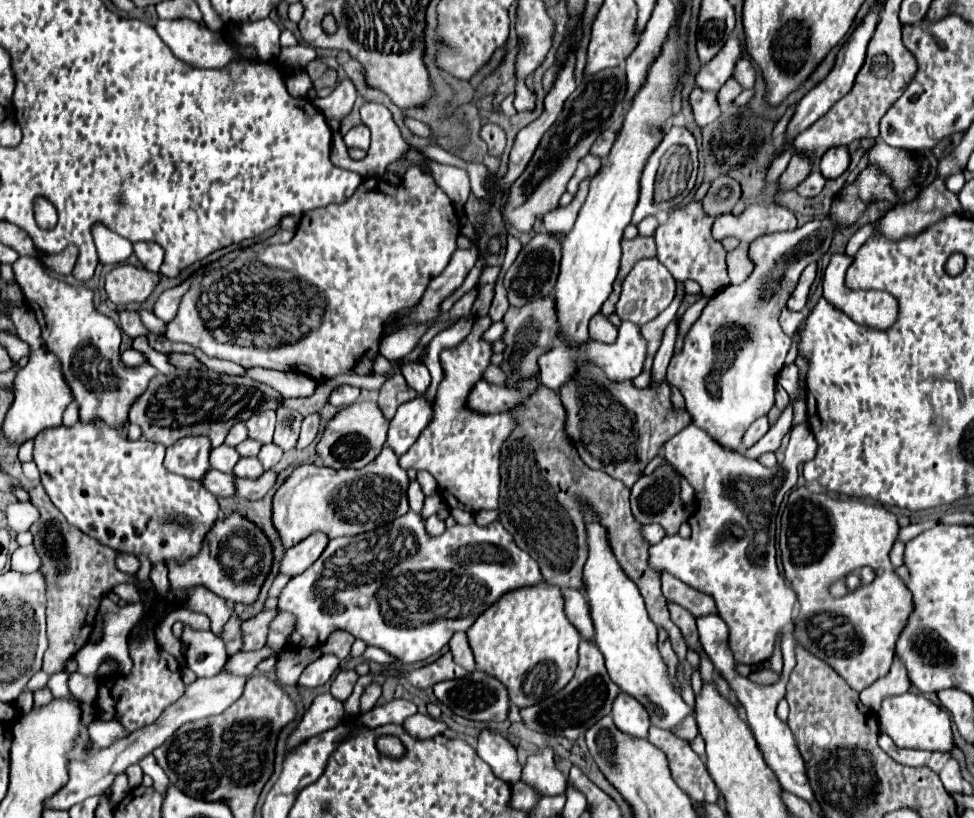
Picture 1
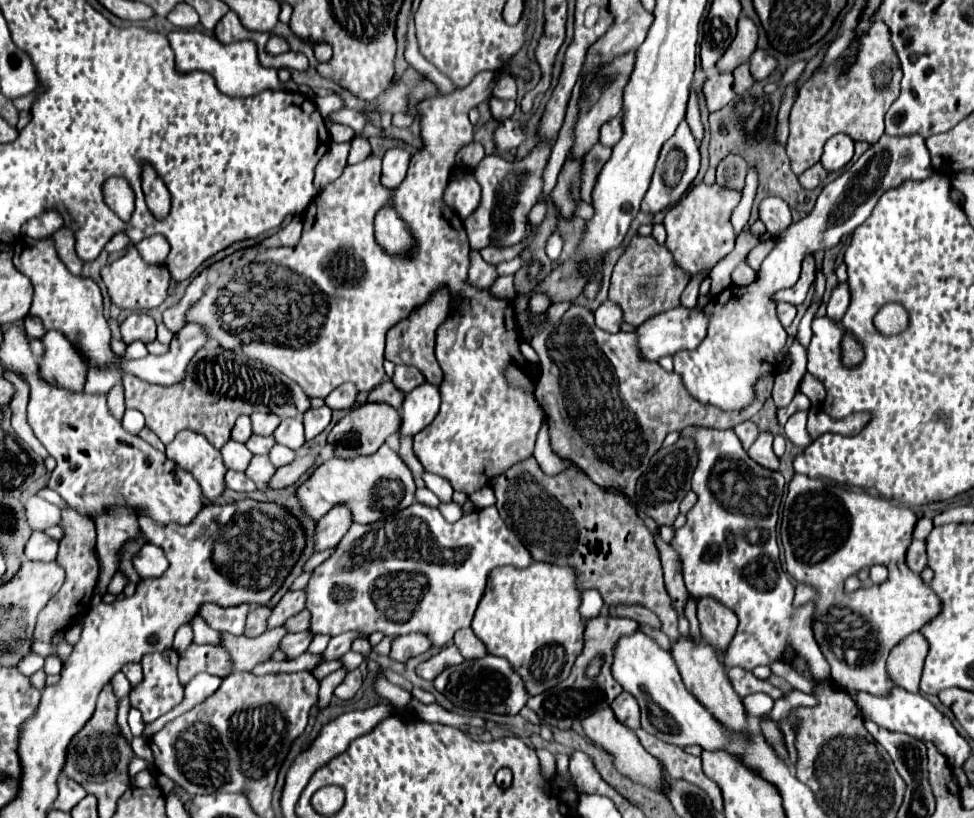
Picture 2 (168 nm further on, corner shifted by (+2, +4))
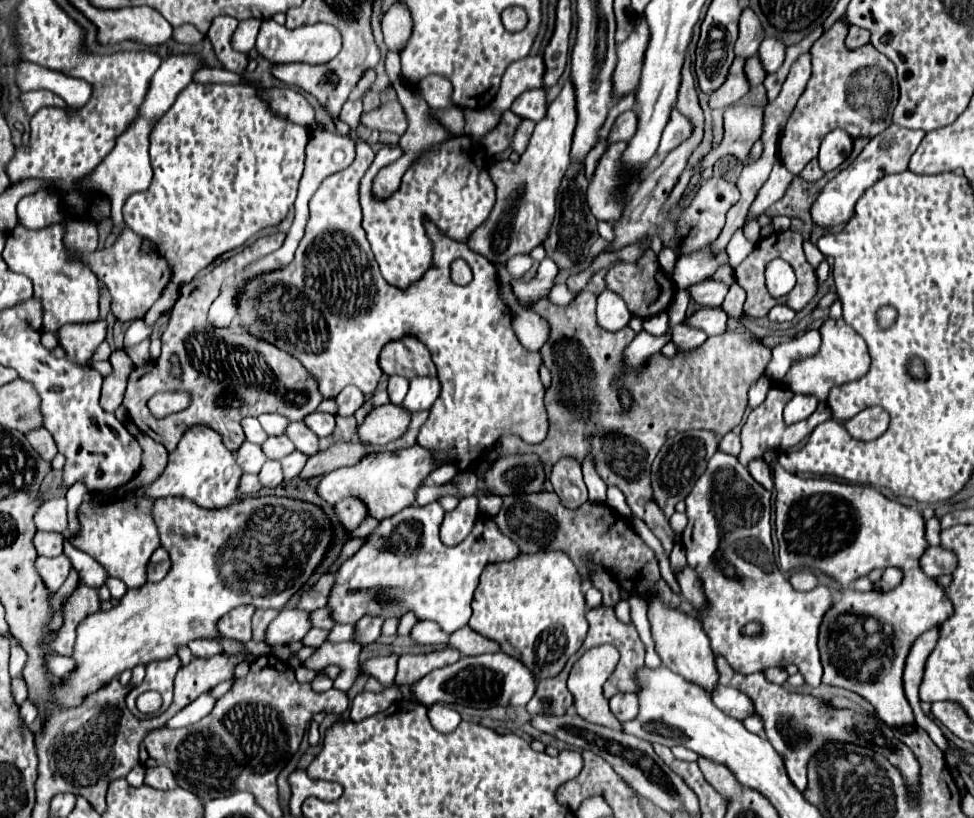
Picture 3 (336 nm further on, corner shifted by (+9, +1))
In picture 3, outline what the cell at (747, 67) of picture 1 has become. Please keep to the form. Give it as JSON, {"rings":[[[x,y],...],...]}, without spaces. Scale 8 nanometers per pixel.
{"rings":[[[765,39],[759,47],[759,59],[765,73],[775,73],[785,59],[785,45],[777,39]]]}

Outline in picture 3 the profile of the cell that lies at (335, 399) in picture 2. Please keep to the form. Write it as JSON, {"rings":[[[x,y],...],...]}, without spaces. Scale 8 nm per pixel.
{"rings":[[[353,385],[345,387],[345,389],[335,397],[337,415],[343,415],[343,417],[353,415],[353,413],[363,405],[363,401],[365,401],[365,397],[363,397],[363,393],[361,393],[357,387],[353,387]]]}

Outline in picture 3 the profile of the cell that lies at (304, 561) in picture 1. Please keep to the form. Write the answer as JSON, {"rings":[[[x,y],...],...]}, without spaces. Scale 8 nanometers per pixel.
{"rings":[[[347,497],[343,501],[339,501],[335,505],[335,513],[337,513],[337,519],[339,519],[339,525],[345,529],[345,531],[353,531],[359,527],[359,523],[365,519],[367,515],[367,509],[365,505],[355,499],[355,497]]]}

